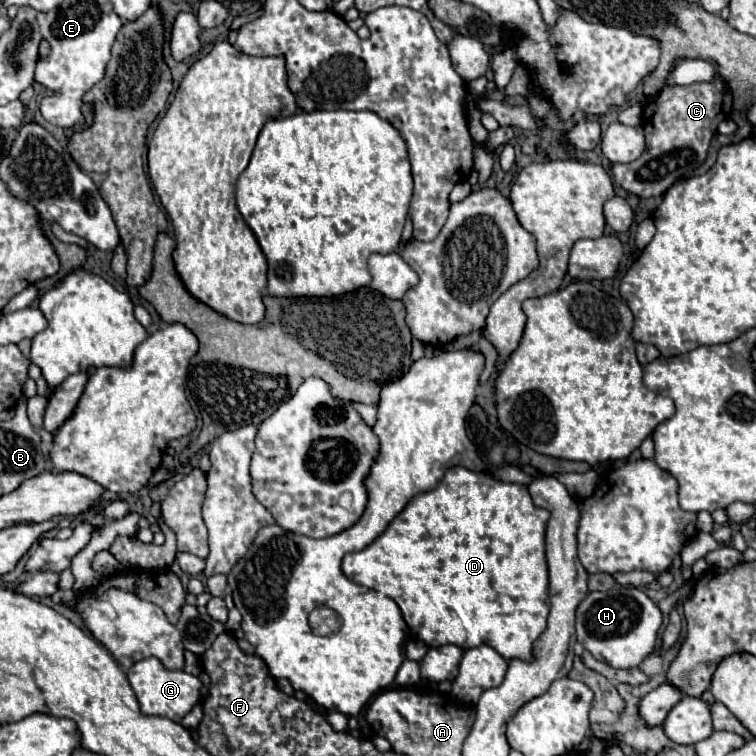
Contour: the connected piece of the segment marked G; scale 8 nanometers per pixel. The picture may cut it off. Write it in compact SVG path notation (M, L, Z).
M145 658L137 664L133 664L127 678L139 700L143 714L167 716L173 722L181 722L181 718L199 702L201 680L183 670L167 670L157 658Z

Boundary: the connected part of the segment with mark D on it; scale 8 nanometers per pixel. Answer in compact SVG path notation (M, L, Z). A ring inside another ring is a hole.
M455 466L445 472L443 482L435 490L413 496L373 544L361 552L347 554L341 570L355 584L393 598L411 632L429 648L457 644L467 650L489 644L505 660L529 660L533 642L545 630L549 614L545 562L547 520L549 512L533 504L525 486L499 482L485 472Z

